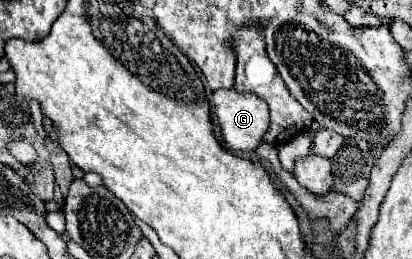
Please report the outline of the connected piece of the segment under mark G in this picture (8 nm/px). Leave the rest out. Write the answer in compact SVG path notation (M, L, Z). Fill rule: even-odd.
M230 88L230 90L216 90L212 94L212 106L220 126L224 148L232 152L252 152L262 142L262 134L268 130L270 122L268 106L264 100L260 100L250 92L236 92L234 88Z

